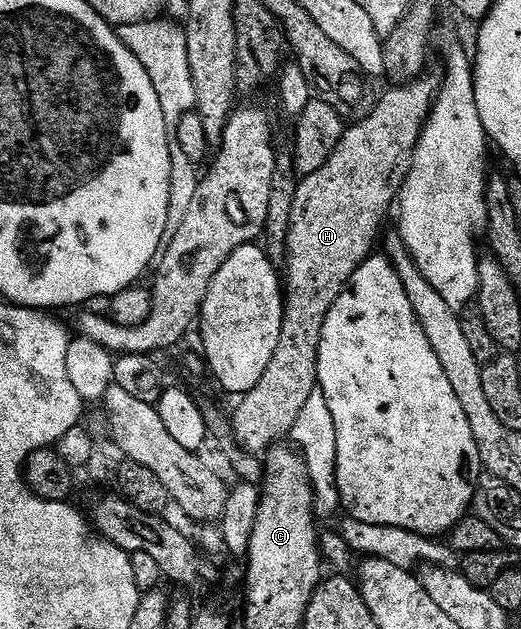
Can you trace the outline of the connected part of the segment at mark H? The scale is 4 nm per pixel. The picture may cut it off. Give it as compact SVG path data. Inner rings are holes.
M424 73L418 79L411 83L392 86L392 91L387 91L375 103L375 108L371 112L368 110L358 121L346 128L341 137L341 141L337 145L337 149L333 149L333 153L329 157L329 161L325 161L325 165L321 165L321 169L317 169L317 173L312 175L304 175L298 180L295 188L295 196L293 197L293 213L291 214L291 224L289 225L289 233L287 234L287 262L285 264L285 298L283 301L283 324L281 325L281 341L277 341L277 353L273 353L273 361L269 361L269 369L265 369L265 373L261 376L261 381L257 381L257 385L253 385L253 389L248 395L242 396L238 400L239 408L230 416L232 428L235 431L235 439L240 446L247 451L254 453L266 453L276 446L280 441L286 440L292 434L294 426L297 422L297 417L301 414L301 409L308 403L309 397L317 390L319 374L317 373L317 365L319 364L319 346L321 345L321 329L325 329L325 317L329 317L329 309L333 309L333 305L337 301L337 297L341 297L341 293L347 288L347 283L353 277L353 273L366 259L371 258L376 250L375 242L379 239L379 230L383 227L383 214L387 210L396 206L400 191L403 190L405 181L409 177L409 169L411 162L415 156L415 150L419 144L419 138L423 132L423 126L427 123L427 118L431 116L431 106L435 104L435 99L439 95L440 80L434 79L430 73Z

